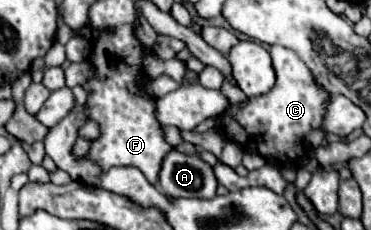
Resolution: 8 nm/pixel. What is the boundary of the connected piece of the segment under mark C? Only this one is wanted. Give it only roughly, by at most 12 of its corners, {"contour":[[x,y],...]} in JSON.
{"contour":[[271,46],[275,86],[215,116],[267,162],[299,166],[329,92]]}

